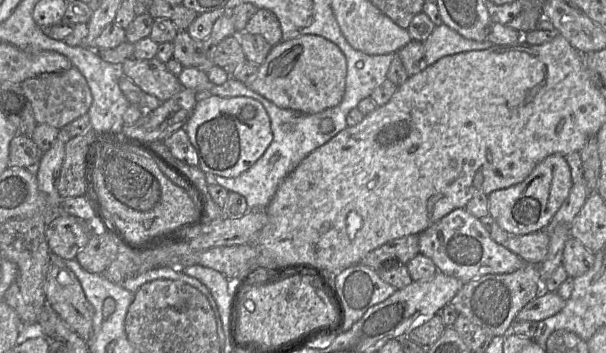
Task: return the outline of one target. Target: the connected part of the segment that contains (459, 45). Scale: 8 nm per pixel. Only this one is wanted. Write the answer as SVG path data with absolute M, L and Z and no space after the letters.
M445 24L435 26L424 44L425 59L429 65L445 56L462 52L484 50L492 47L491 42L478 42L466 39Z

